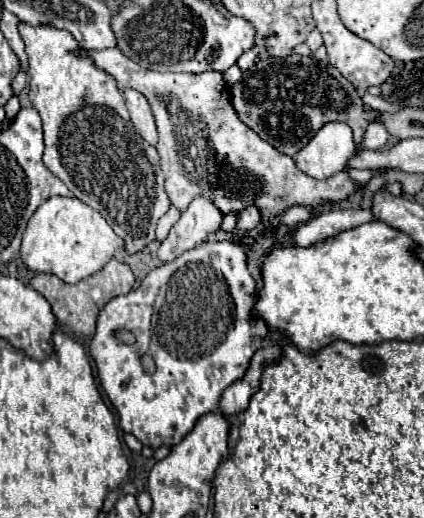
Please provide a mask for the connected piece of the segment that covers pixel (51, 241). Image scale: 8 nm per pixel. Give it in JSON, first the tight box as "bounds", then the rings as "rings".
{"bounds":[22,197,124,283],"rings":[[[52,197],[30,217],[22,237],[22,263],[34,273],[56,275],[66,283],[78,283],[100,271],[124,241],[108,227],[106,219],[76,197]]]}

